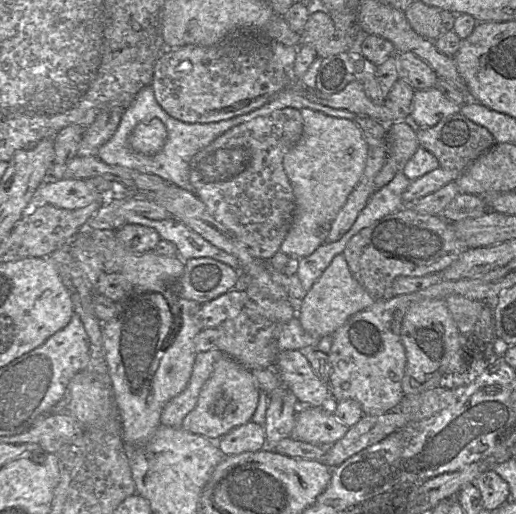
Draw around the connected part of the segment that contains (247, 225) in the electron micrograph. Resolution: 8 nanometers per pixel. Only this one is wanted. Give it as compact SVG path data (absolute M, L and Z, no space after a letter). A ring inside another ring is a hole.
M287 107L231 128L190 161L189 179L195 195L257 259L269 261L279 251L291 226L295 197L283 159L302 133L300 110Z

